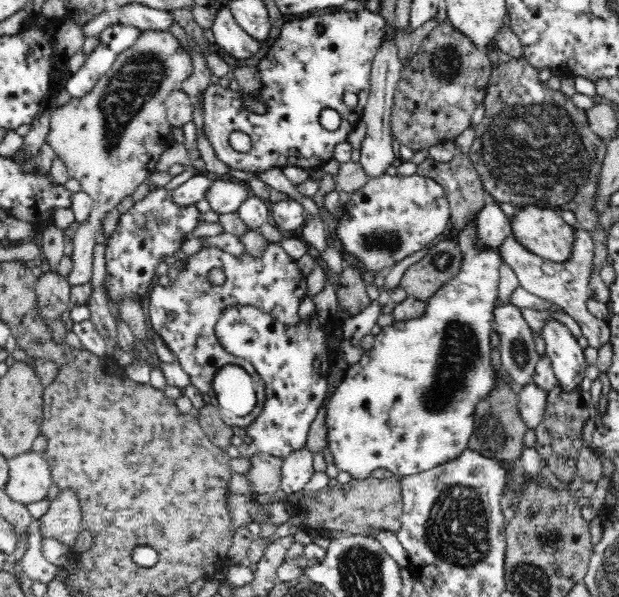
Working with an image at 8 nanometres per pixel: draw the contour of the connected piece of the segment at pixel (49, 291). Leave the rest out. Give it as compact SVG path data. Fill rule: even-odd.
M59 271L43 272L36 281L35 291L40 307L39 315L43 319L57 319L61 313L71 306L68 279L61 276Z

